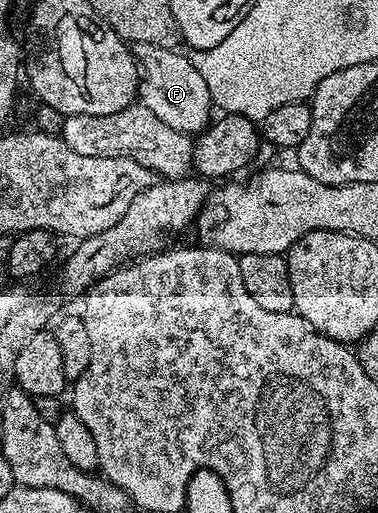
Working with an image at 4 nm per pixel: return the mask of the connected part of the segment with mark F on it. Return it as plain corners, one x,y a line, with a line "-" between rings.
133,44
134,59
138,63
137,98
141,106
152,109
164,125
176,129
182,135
197,136
199,131
206,130
212,122
212,104
208,85
204,85
204,77
192,65
189,54
173,47
161,47
160,45

